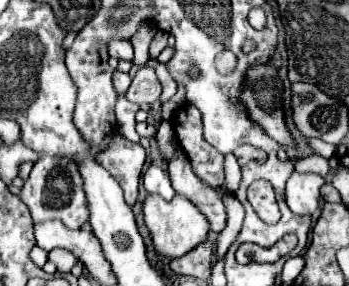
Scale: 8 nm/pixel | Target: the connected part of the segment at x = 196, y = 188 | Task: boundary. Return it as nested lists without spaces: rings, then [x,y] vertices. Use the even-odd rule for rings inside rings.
[[[174,153],[174,157],[168,163],[168,173],[172,179],[174,191],[190,199],[200,209],[200,213],[206,215],[210,223],[210,231],[220,233],[222,227],[226,225],[226,211],[224,211],[222,195],[194,175],[190,161],[186,159],[184,153]]]

